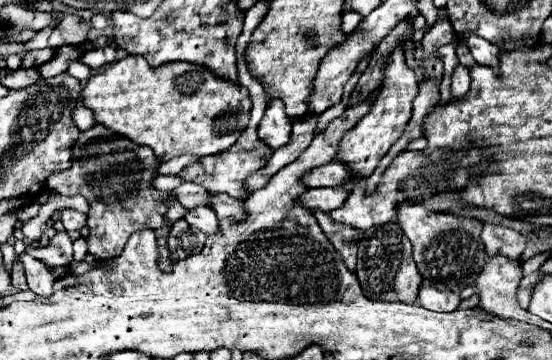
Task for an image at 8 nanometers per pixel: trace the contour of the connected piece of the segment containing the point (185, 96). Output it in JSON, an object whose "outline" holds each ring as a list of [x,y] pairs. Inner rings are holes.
{"outline":[[[125,55],[119,63],[109,65],[105,71],[93,75],[83,89],[83,105],[93,111],[95,123],[109,127],[117,135],[125,135],[137,145],[151,147],[155,157],[169,161],[177,155],[215,155],[229,149],[249,123],[251,99],[245,87],[215,77],[209,69],[193,63],[173,61],[151,67],[143,55]]]}

